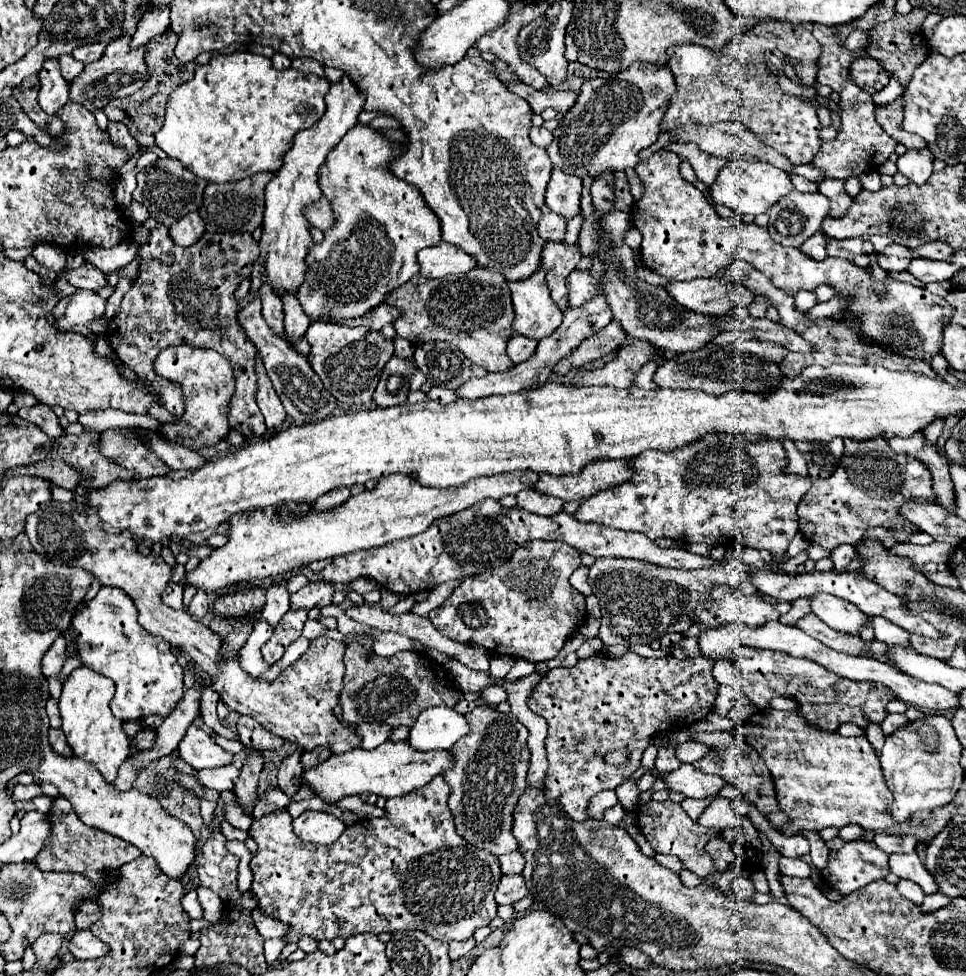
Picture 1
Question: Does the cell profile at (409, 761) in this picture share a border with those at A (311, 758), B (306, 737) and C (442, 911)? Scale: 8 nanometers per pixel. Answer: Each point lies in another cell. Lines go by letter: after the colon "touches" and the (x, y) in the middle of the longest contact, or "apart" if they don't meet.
A: touches (318, 763)
B: touches (345, 751)
C: touches (415, 788)

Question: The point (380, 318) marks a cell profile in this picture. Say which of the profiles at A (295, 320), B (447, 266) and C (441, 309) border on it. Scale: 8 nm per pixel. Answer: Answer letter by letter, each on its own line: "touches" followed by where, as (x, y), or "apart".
A: apart
B: apart
C: touches (393, 307)

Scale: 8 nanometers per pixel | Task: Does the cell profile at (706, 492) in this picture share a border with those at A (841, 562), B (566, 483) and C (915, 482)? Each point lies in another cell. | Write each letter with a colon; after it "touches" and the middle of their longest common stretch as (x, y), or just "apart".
A: apart
B: touches (614, 486)
C: touches (799, 502)

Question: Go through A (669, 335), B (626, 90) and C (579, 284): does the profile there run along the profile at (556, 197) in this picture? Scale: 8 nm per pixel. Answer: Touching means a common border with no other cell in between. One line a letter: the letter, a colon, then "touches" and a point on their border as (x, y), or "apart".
A: touches (580, 195)
B: touches (568, 172)
C: apart

